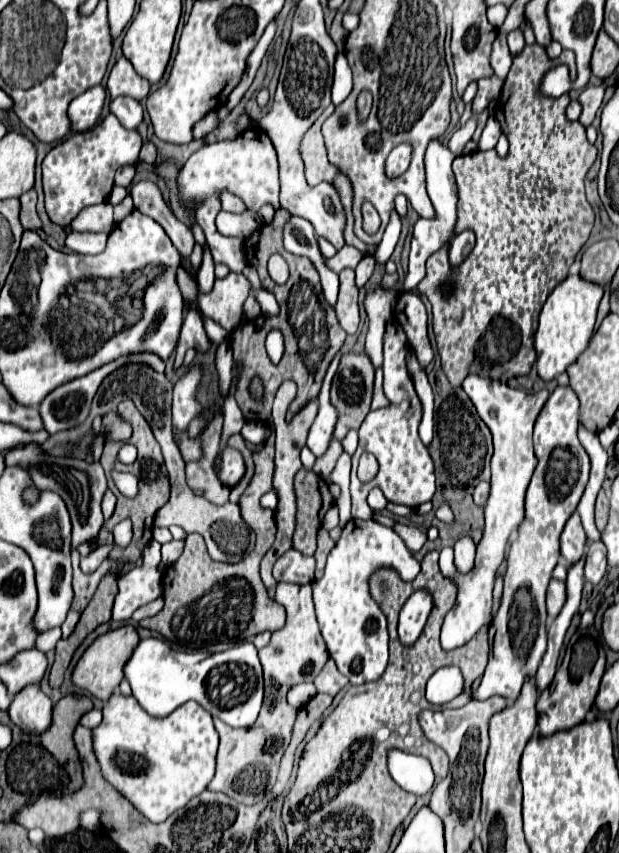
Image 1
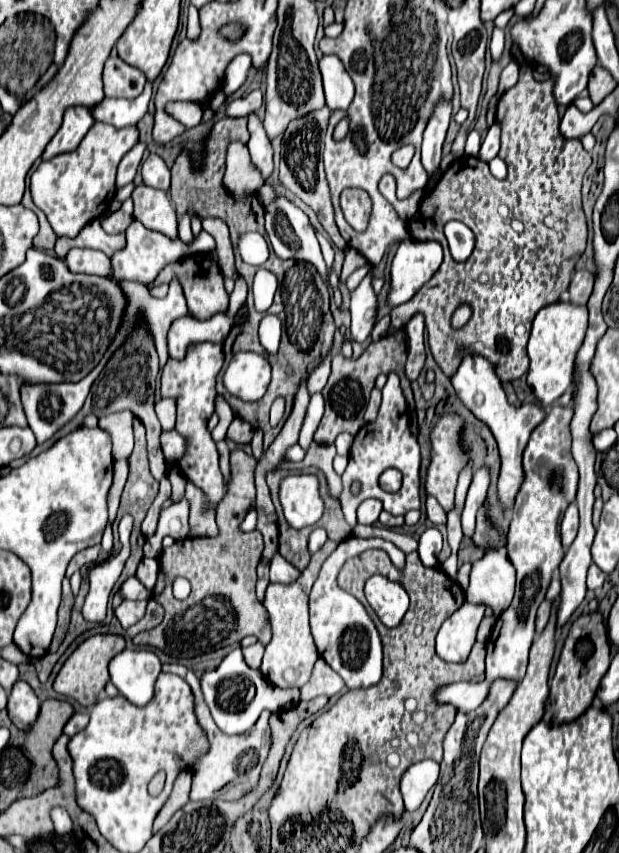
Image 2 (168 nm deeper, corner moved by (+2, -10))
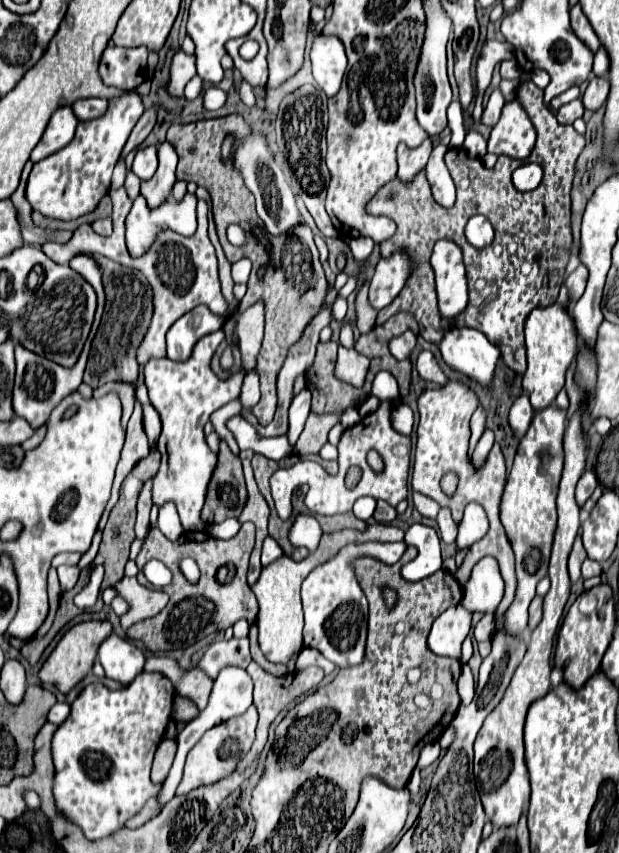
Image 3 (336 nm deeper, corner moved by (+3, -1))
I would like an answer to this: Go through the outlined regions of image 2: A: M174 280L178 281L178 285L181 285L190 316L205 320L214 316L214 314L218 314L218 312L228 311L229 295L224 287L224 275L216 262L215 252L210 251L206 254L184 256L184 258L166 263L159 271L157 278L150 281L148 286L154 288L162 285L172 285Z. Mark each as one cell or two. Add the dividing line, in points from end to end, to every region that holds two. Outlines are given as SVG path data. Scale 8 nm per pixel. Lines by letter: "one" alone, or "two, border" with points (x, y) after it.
A: one

